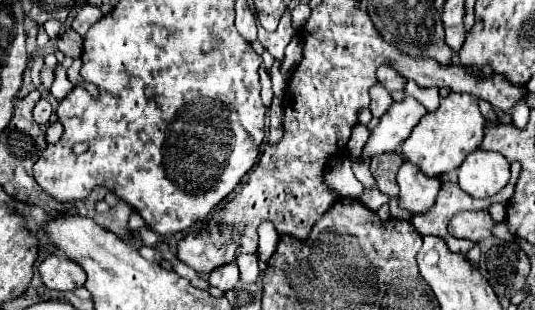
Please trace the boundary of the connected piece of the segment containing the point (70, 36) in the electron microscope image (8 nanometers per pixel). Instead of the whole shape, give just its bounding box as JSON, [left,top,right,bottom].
[58,28,84,58]

